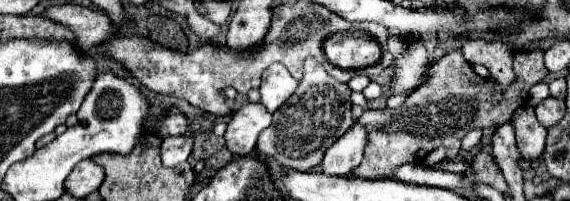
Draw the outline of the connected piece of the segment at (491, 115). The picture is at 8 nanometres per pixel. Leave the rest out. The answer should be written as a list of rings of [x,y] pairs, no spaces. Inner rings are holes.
[[[539,48],[515,52],[513,70],[515,82],[499,90],[497,80],[481,78],[475,74],[473,66],[463,58],[461,50],[453,50],[439,62],[433,62],[429,68],[429,80],[419,90],[415,90],[401,108],[363,112],[359,122],[369,130],[369,142],[365,146],[363,162],[355,168],[355,176],[371,180],[391,178],[393,168],[407,162],[419,162],[439,146],[447,148],[447,160],[455,160],[459,156],[461,140],[469,130],[483,130],[509,122],[517,108],[527,104],[531,86],[549,74],[543,64],[543,50]],[[495,94],[501,96],[499,102],[493,102]]]

